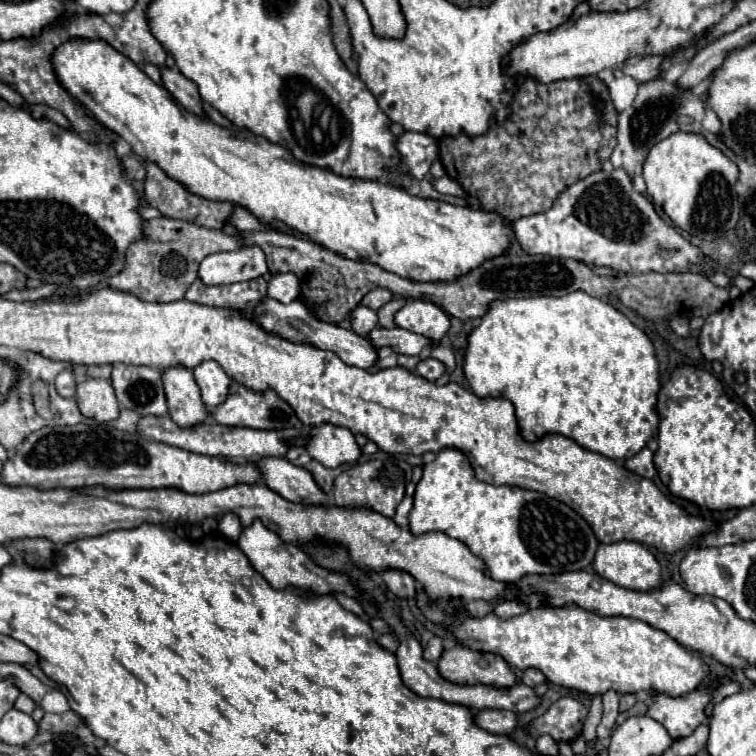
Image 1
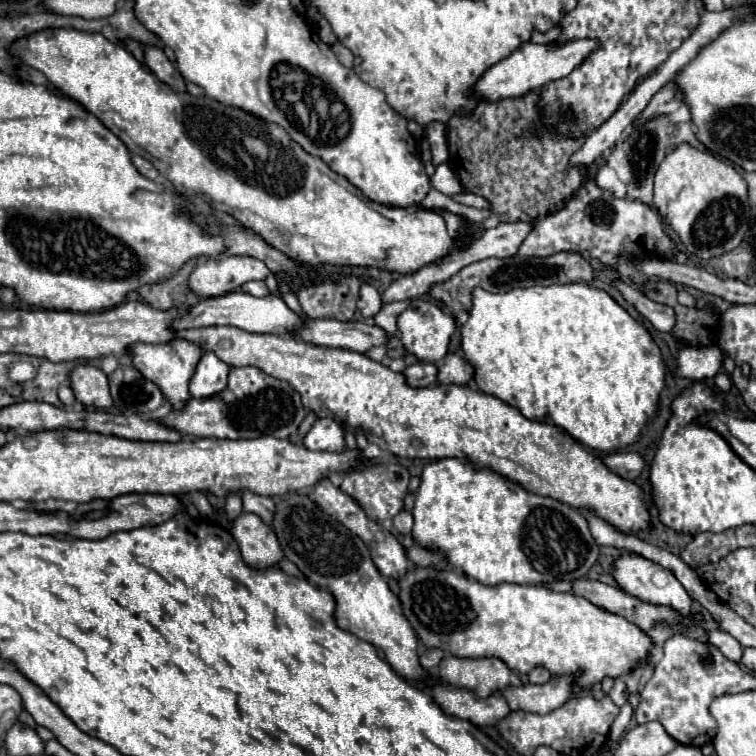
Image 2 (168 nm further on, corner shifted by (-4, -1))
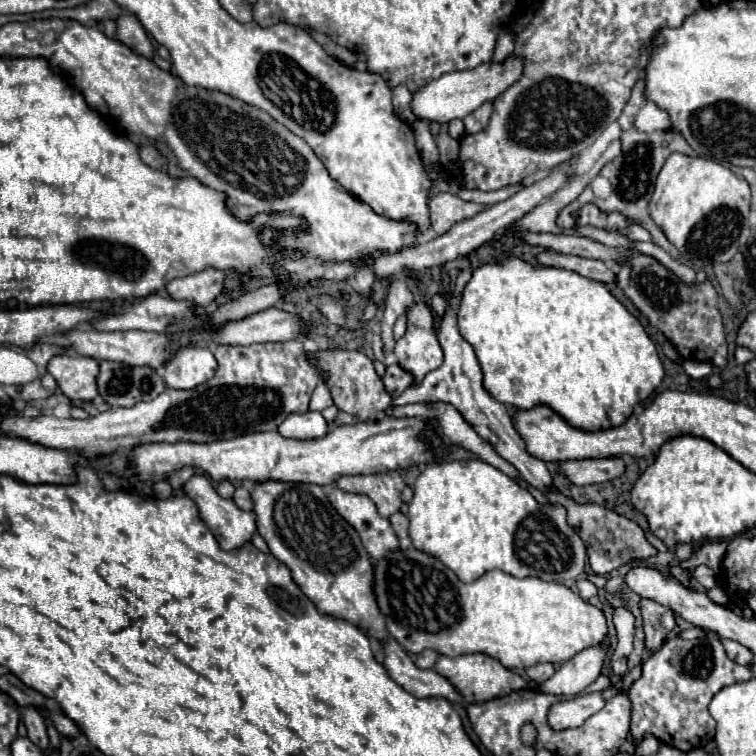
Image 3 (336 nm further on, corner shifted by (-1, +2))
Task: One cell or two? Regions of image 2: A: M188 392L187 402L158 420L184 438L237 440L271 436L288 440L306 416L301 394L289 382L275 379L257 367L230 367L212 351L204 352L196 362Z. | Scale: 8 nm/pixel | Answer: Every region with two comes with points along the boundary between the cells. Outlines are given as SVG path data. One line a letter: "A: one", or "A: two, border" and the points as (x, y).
A: two, border (230, 367), (226, 384), (217, 392), (206, 397), (190, 396)

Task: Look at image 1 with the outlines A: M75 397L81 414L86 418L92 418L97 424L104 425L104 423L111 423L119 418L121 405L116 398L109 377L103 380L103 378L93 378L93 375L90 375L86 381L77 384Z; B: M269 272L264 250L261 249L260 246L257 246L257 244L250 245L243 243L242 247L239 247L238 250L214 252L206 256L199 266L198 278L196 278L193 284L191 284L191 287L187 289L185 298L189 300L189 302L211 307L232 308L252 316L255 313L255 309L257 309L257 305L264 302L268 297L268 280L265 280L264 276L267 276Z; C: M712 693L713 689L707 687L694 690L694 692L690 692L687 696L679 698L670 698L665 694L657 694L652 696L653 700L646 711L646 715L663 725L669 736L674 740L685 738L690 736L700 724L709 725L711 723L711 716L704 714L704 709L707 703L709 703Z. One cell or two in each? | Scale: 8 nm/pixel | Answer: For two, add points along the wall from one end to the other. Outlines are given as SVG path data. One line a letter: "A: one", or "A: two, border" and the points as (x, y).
A: one
B: two, border (263, 277), (260, 276), (245, 281), (220, 285), (209, 285), (198, 278)
C: one

